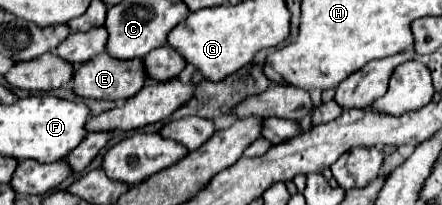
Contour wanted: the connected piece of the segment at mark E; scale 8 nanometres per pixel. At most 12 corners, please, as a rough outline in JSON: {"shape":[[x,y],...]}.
{"shape":[[97,54],[73,74],[73,94],[125,100],[147,80],[141,60]]}

